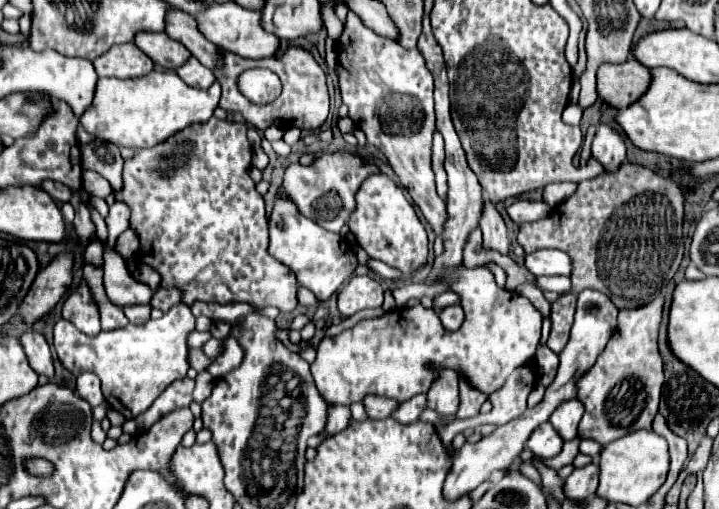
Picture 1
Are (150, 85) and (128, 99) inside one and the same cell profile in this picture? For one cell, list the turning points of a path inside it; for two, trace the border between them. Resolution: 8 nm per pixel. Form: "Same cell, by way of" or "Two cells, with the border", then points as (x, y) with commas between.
Same cell, by way of (141, 99)

